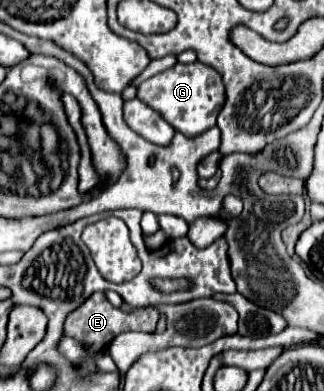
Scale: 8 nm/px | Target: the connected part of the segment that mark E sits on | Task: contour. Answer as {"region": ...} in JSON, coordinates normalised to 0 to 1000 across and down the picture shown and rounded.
{"region":[[[287,749],[262,780],[250,780],[238,795],[213,801],[201,821],[201,857],[225,867],[250,867],[256,877],[287,877],[287,887],[330,887],[349,862],[361,862],[380,847],[448,847],[448,852],[478,852],[478,831],[491,821],[491,795],[478,785],[454,790],[423,790],[423,795],[373,795],[349,785],[324,749]]]}

